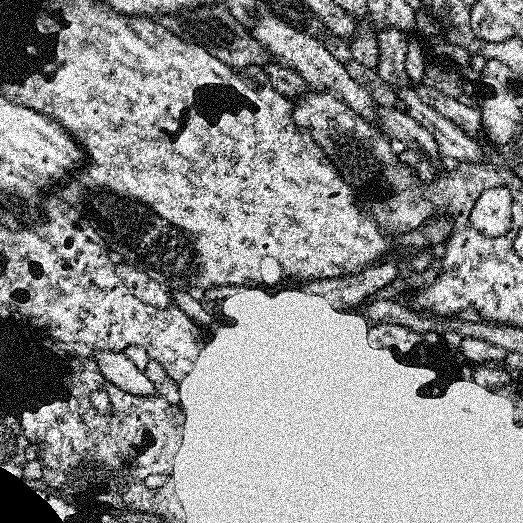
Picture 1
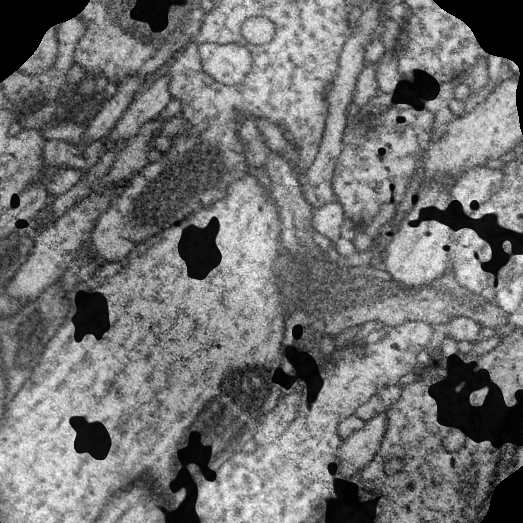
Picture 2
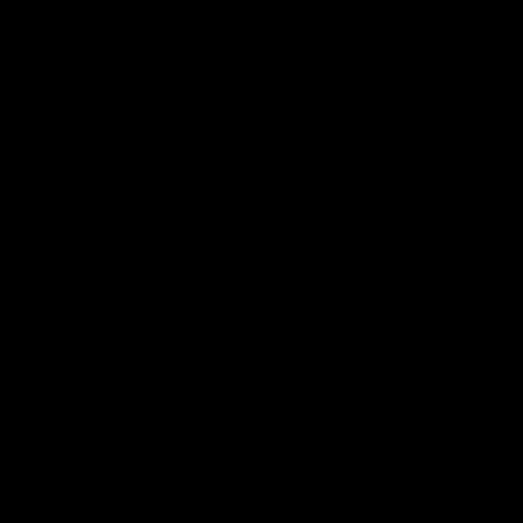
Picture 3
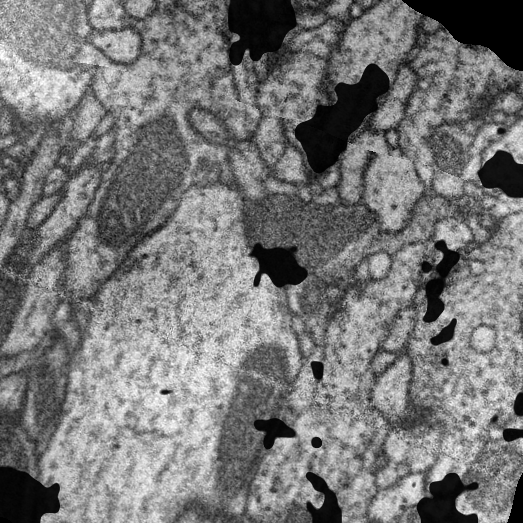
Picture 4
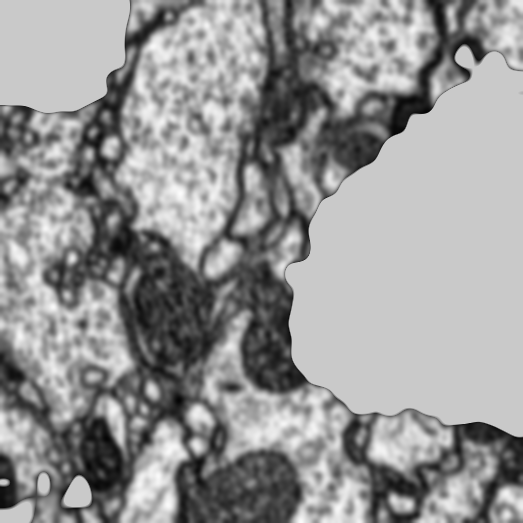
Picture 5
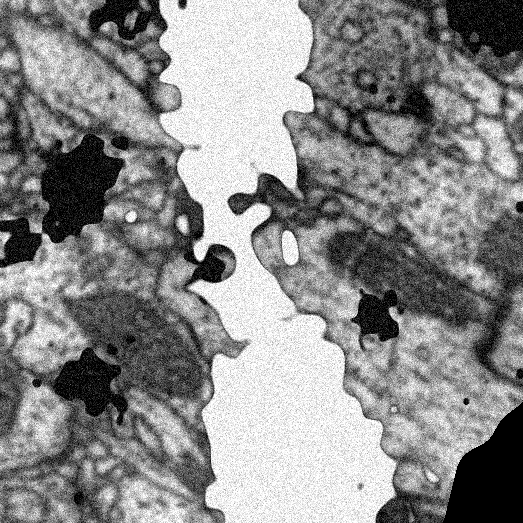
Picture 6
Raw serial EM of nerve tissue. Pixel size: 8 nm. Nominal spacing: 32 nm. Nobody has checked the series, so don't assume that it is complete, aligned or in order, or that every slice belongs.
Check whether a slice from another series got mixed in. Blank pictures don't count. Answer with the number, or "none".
5

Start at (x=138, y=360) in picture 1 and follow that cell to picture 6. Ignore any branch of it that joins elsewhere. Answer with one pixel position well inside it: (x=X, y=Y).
(x=358, y=131)

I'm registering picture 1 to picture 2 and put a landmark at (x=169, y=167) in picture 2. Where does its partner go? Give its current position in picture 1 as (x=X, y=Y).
(x=385, y=160)

